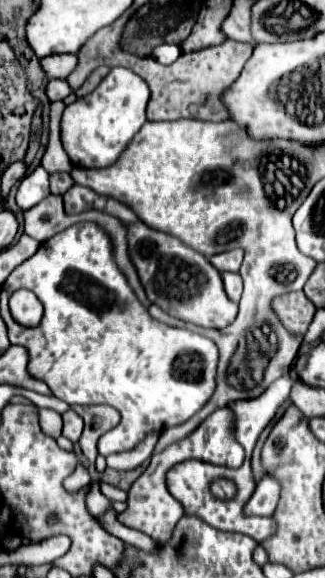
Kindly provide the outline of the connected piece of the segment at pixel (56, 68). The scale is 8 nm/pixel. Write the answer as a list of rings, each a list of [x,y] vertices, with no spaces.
[[[50,55],[40,59],[40,67],[48,79],[66,79],[76,67],[76,55]]]

